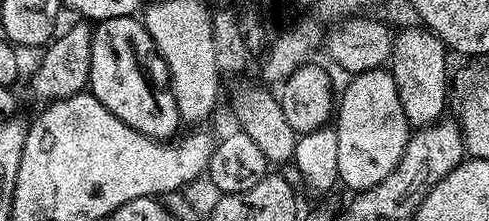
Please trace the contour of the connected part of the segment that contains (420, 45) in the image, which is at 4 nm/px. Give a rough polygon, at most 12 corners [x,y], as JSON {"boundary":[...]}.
{"boundary":[[404,30],[390,69],[409,127],[445,117],[446,47],[431,30]]}

